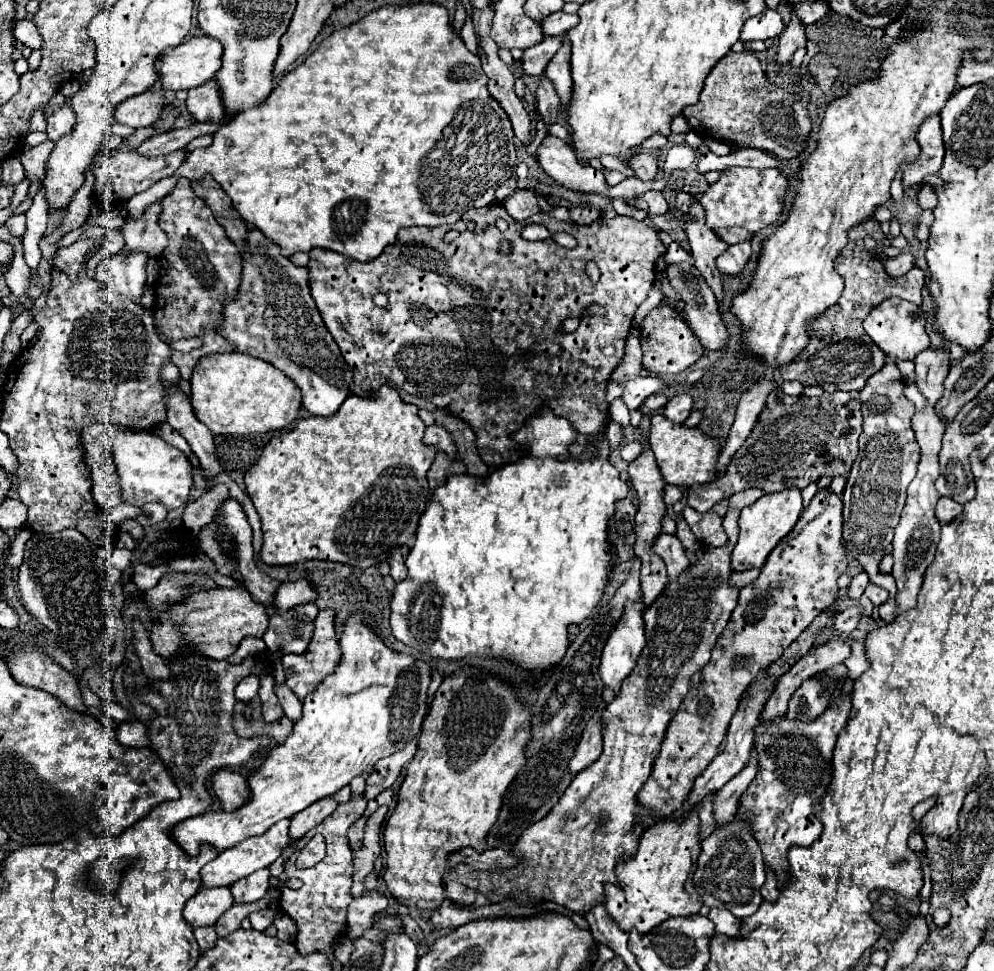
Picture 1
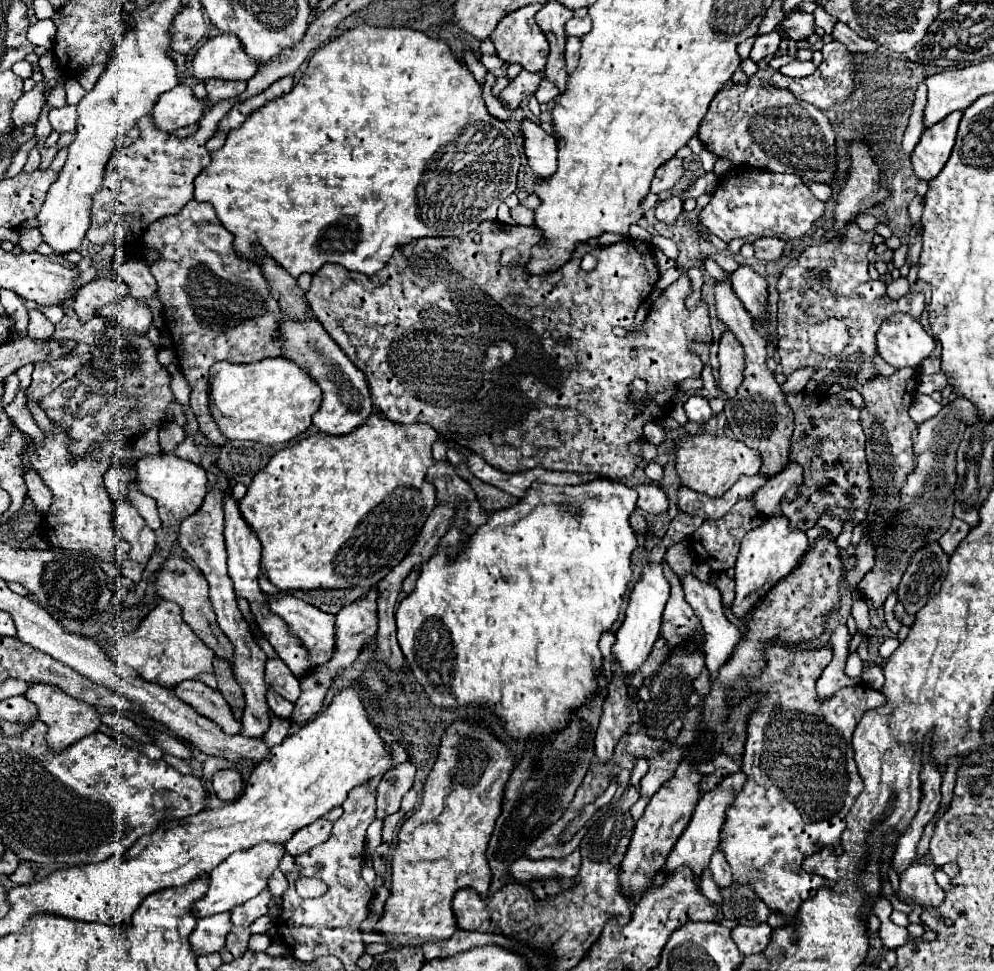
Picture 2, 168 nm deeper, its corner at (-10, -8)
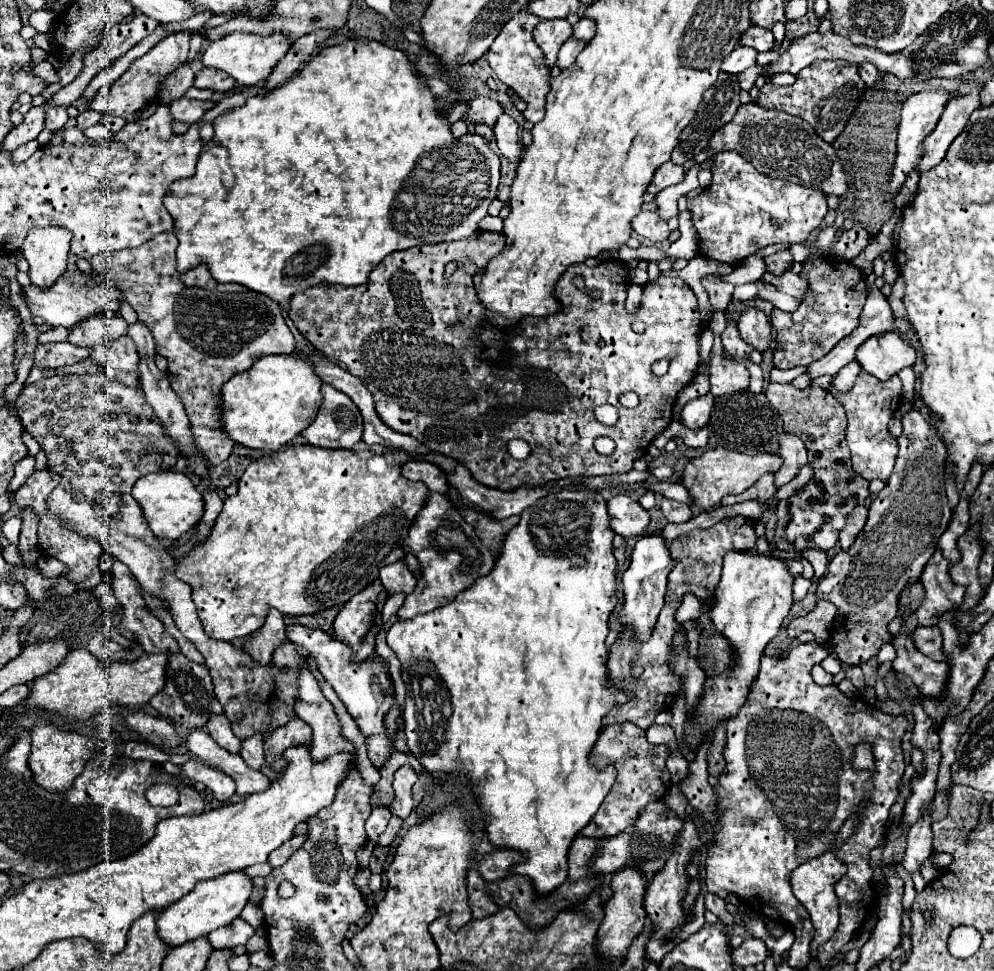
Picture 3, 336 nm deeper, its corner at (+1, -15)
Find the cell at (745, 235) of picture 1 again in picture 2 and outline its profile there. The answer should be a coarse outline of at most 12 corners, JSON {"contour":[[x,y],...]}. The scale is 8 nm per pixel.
{"contour":[[763,237],[751,243],[755,257],[775,261],[781,257],[785,241]]}

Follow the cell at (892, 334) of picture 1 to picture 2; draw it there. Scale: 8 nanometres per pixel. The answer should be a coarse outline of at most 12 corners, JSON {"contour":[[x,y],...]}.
{"contour":[[895,313],[881,323],[877,351],[893,367],[917,367],[937,341]]}

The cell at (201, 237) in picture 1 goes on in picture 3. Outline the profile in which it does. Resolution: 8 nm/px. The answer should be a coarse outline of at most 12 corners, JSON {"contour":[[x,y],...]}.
{"contour":[[176,234],[94,256],[184,404],[206,466],[228,460],[222,384],[294,352],[282,310]]}

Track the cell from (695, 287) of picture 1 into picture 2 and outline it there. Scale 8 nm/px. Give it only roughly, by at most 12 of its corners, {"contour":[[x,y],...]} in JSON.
{"contour":[[729,329],[719,339],[719,385],[729,397],[743,381],[745,353]]}

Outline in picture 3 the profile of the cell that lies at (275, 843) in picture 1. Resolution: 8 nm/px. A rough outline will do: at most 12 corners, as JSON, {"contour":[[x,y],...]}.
{"contour":[[242,872],[202,880],[156,920],[176,948],[236,920],[252,894]]}

